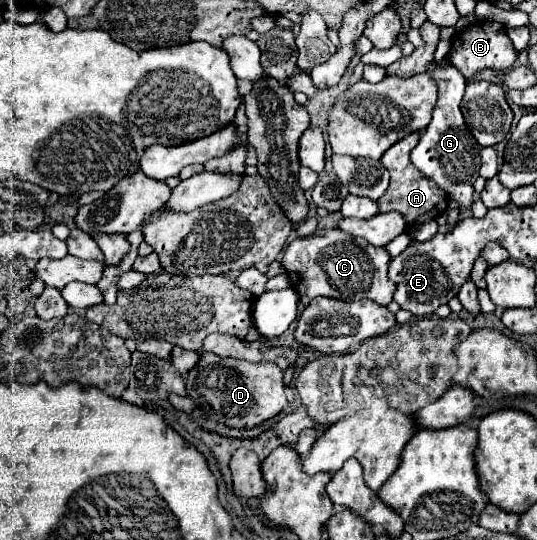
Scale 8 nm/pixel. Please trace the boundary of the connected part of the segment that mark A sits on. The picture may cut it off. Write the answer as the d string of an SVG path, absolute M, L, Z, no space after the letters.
M411 133L409 137L405 137L405 141L397 141L397 145L393 145L393 149L389 149L389 153L385 153L385 157L381 157L381 163L391 173L391 183L385 191L385 195L379 199L379 211L381 213L399 211L407 219L407 225L409 225L407 233L409 235L413 235L413 231L419 225L423 225L429 219L435 219L437 215L441 215L447 209L445 191L439 189L435 185L435 181L429 181L427 177L423 177L421 171L409 159L409 153L417 145L417 141L419 141L419 133Z

